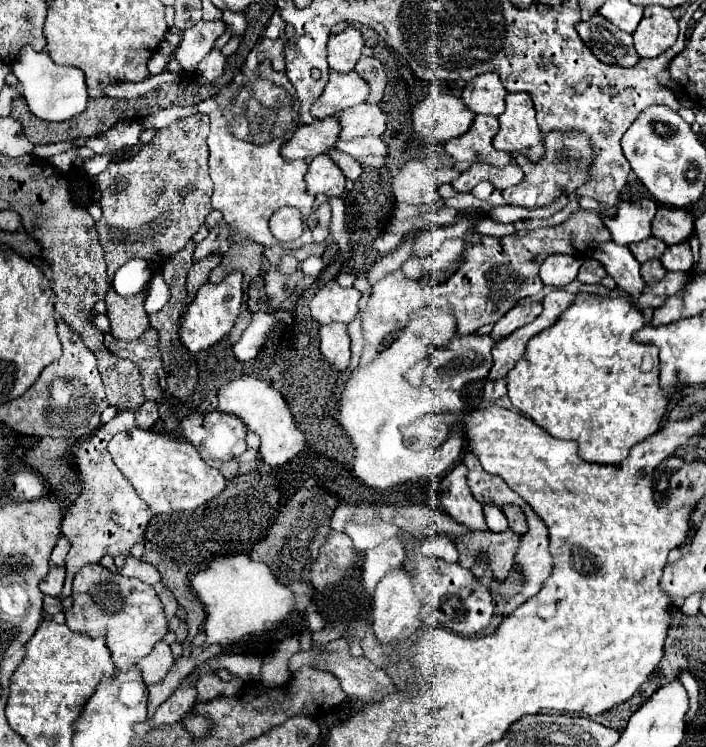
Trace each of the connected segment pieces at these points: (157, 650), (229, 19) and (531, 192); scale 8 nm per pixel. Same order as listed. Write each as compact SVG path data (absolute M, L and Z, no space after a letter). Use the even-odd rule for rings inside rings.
M160 640L154 646L154 650L138 662L138 668L142 670L142 676L144 676L146 684L156 684L156 682L164 680L172 662L174 662L174 656L170 652L170 646Z
M224 12L222 20L226 22L226 26L230 26L232 34L242 34L246 30L246 26L248 26L244 12Z
M550 132L544 136L544 148L546 148L546 156L534 164L530 162L526 156L518 156L514 154L518 166L524 172L524 180L512 188L502 190L502 196L506 200L506 204L510 206L522 206L522 208L538 208L544 206L548 202L552 202L558 196L568 196L572 194L578 186L582 186L586 182L588 176L588 166L592 160L592 148L588 144L588 138L584 134L562 134L562 132Z

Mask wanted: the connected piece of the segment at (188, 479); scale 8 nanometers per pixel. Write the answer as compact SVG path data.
M142 428L116 434L108 452L112 454L124 478L130 480L136 494L150 506L154 514L194 512L198 506L218 496L226 488L226 478L212 466L208 466L198 450L184 440L176 440L164 434L156 434Z

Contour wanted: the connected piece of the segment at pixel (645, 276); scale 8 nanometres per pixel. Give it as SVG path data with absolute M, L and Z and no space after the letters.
M648 260L646 264L642 264L640 274L642 274L642 280L646 284L656 284L666 274L666 268L662 268L662 262L660 260Z

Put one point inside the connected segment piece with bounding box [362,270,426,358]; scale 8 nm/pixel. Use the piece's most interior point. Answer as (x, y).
(395, 297)

